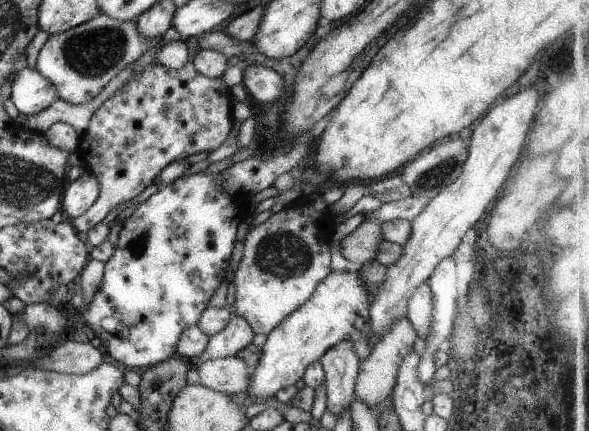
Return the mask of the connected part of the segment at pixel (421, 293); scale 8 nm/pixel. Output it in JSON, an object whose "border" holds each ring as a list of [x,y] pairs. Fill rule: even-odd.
{"border":[[[423,282],[412,294],[408,302],[407,319],[412,323],[419,338],[428,338],[434,310],[434,294],[427,282]]]}

